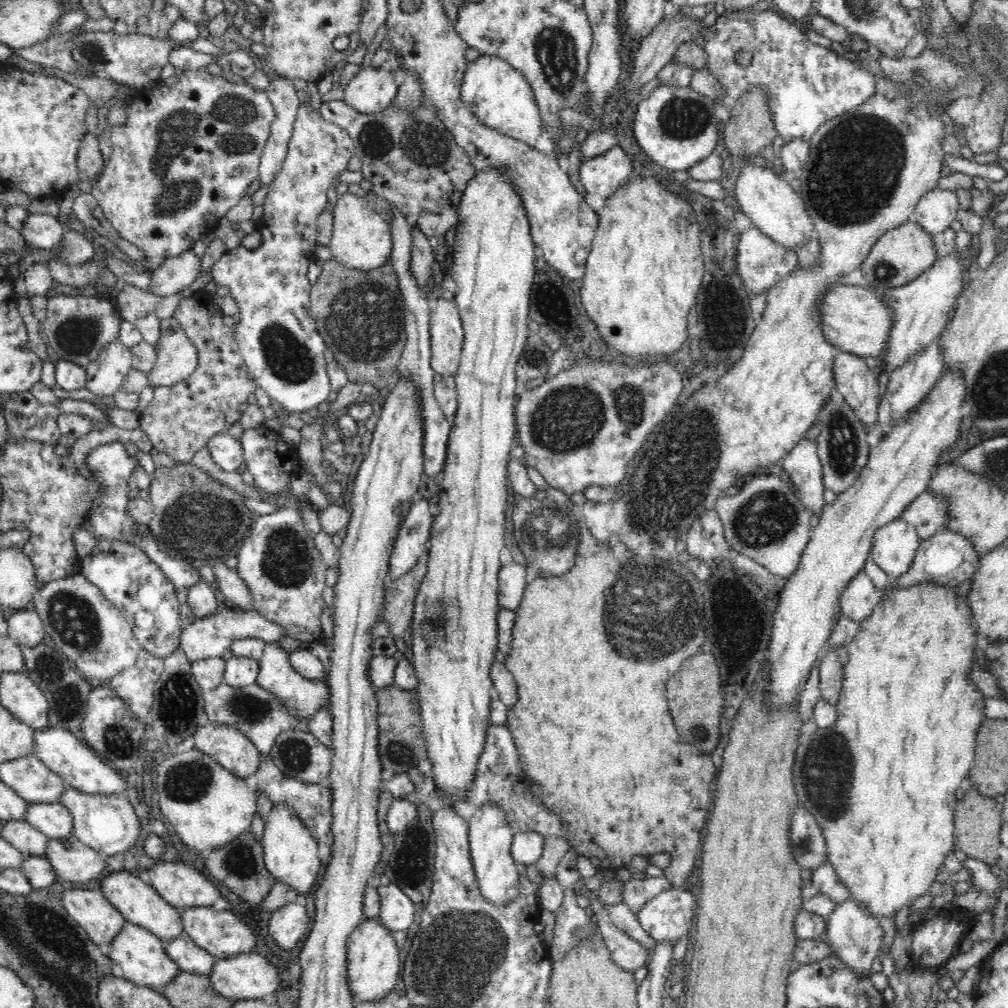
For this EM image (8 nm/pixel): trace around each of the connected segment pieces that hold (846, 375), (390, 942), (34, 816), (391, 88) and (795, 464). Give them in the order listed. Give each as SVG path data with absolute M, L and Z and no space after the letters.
M841 351L834 358L834 380L838 392L863 424L868 429L877 424L880 386L885 384L884 378L876 375L864 358Z
M380 919L362 920L348 937L348 979L350 981L353 997L356 995L362 1002L378 1002L386 998L397 986L398 973L400 970L400 950L392 935L393 931L384 926Z
M60 802L30 803L24 820L49 838L70 838L74 830L72 813Z
M363 68L345 86L343 101L362 114L377 113L393 105L397 90L390 72Z
M804 438L779 462L789 474L790 482L798 488L799 498L807 510L817 518L815 521L818 520L825 506L822 463L816 448L818 448L816 439Z

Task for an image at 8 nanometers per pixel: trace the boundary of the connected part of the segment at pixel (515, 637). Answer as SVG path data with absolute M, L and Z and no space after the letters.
M582 516L573 520L579 530L579 546L576 554L576 562L568 572L561 575L546 575L536 577L524 590L522 602L516 610L515 628L512 635L512 646L510 652L505 655L504 664L514 675L518 685L518 702L508 707L507 725L508 731L512 733L518 753L520 753L521 766L526 776L530 779L530 793L538 801L542 801L546 807L550 807L554 813L558 813L564 821L564 827L572 835L568 840L569 848L576 851L576 855L585 856L590 859L596 868L611 874L612 878L607 880L597 891L597 896L604 904L622 903L622 890L624 883L616 879L616 872L620 868L630 865L632 858L641 854L648 858L651 854L668 853L670 865L664 869L664 877L670 881L671 887L676 889L685 888L687 878L692 876L694 860L700 846L700 836L704 830L704 824L709 819L712 806L712 794L710 789L714 785L716 773L711 755L703 750L684 743L679 738L679 733L673 716L668 712L666 702L666 682L672 674L676 674L678 666L682 666L684 660L700 652L700 646L704 644L704 620L712 618L712 583L702 584L698 578L686 566L674 564L676 561L665 561L652 557L654 544L642 544L638 550L626 552L616 558L614 550L606 545L599 545L599 540L590 533L586 520Z

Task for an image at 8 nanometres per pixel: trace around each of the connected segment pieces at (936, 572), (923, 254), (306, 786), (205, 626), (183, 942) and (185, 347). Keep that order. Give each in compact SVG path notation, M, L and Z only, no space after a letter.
M952 530L938 531L934 536L921 542L914 563L899 577L889 578L888 583L881 589L881 599L892 589L903 589L920 583L932 582L944 587L956 587L971 579L980 566L981 555L975 550L973 543L962 533Z
M908 220L878 238L870 254L866 256L866 260L861 262L860 270L866 277L870 288L894 289L916 280L935 263L936 258L936 247L934 247L932 234L924 231L918 223Z
M260 754L260 762L261 766L258 773L252 774L247 779L252 789L265 792L266 796L272 802L272 808L279 804L292 807L296 811L296 814L298 814L298 817L302 819L304 825L308 827L316 842L318 844L326 844L332 850L332 793L328 784L314 784L286 776L276 767L276 762L273 761L270 754Z
M227 604L219 606L213 616L196 618L196 621L183 628L180 636L181 651L190 662L206 660L206 658L222 657L231 648L232 643L243 638L260 638L266 642L276 643L286 638L286 630L280 625L263 618L256 610L244 610L230 607Z
M186 931L176 938L164 939L162 943L164 943L168 956L178 964L183 972L194 975L210 975L218 960L208 951L198 947Z
M166 317L161 321L160 340L154 348L156 362L148 373L148 384L154 388L172 386L198 368L198 349L176 317Z

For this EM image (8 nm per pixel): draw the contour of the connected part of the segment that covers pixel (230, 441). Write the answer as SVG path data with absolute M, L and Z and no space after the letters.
M220 433L207 442L208 450L217 466L224 472L238 471L244 464L244 447L230 434Z

